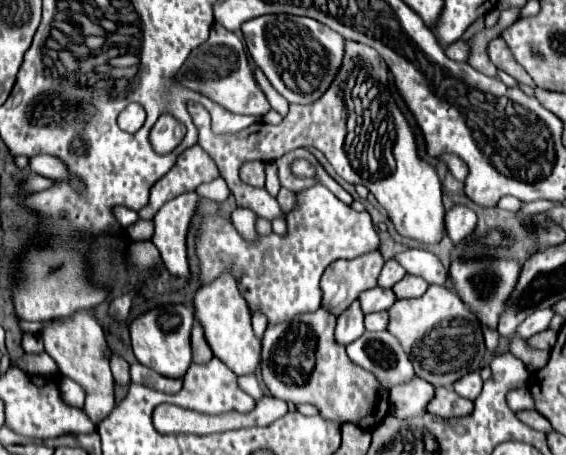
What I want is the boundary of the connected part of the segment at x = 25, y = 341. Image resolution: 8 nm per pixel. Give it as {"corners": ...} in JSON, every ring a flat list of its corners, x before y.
{"corners":[[24,334,24,338,22,338,22,350,26,354,40,354,40,352,44,352,42,338,38,334]]}

